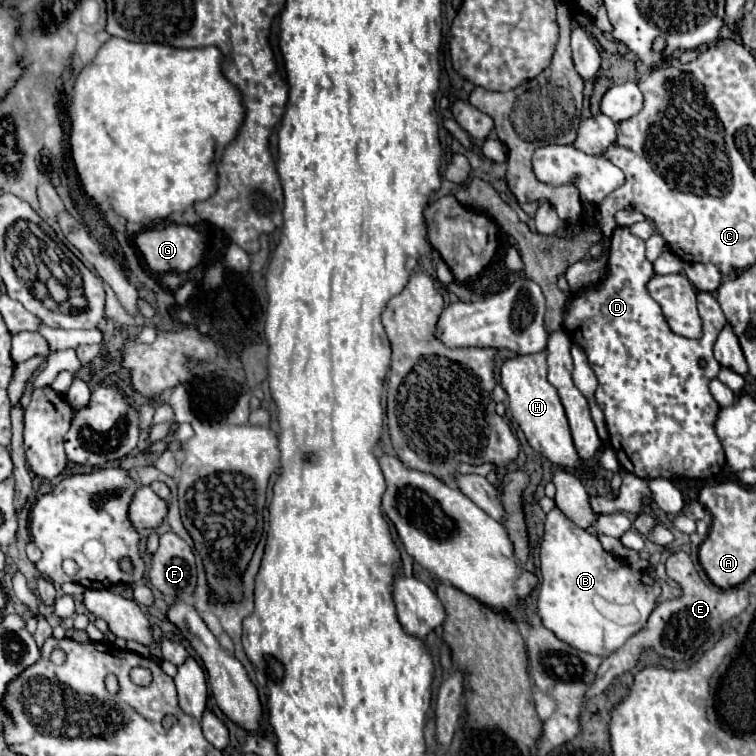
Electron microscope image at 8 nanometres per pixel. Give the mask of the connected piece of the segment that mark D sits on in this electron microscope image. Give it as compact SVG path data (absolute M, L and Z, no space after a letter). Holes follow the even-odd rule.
M618 226L610 240L610 254L604 278L574 294L564 308L564 332L578 344L598 378L596 402L604 412L610 444L618 454L618 462L624 470L638 478L700 478L710 480L722 472L724 450L714 432L714 422L720 412L720 404L708 390L708 382L718 376L720 364L712 354L714 340L726 324L726 316L720 310L716 298L708 292L698 292L698 312L704 320L704 338L686 340L674 334L658 306L648 294L646 284L656 276L652 262L644 256L644 240L634 236L628 226ZM698 360L706 360L706 366L698 366Z

